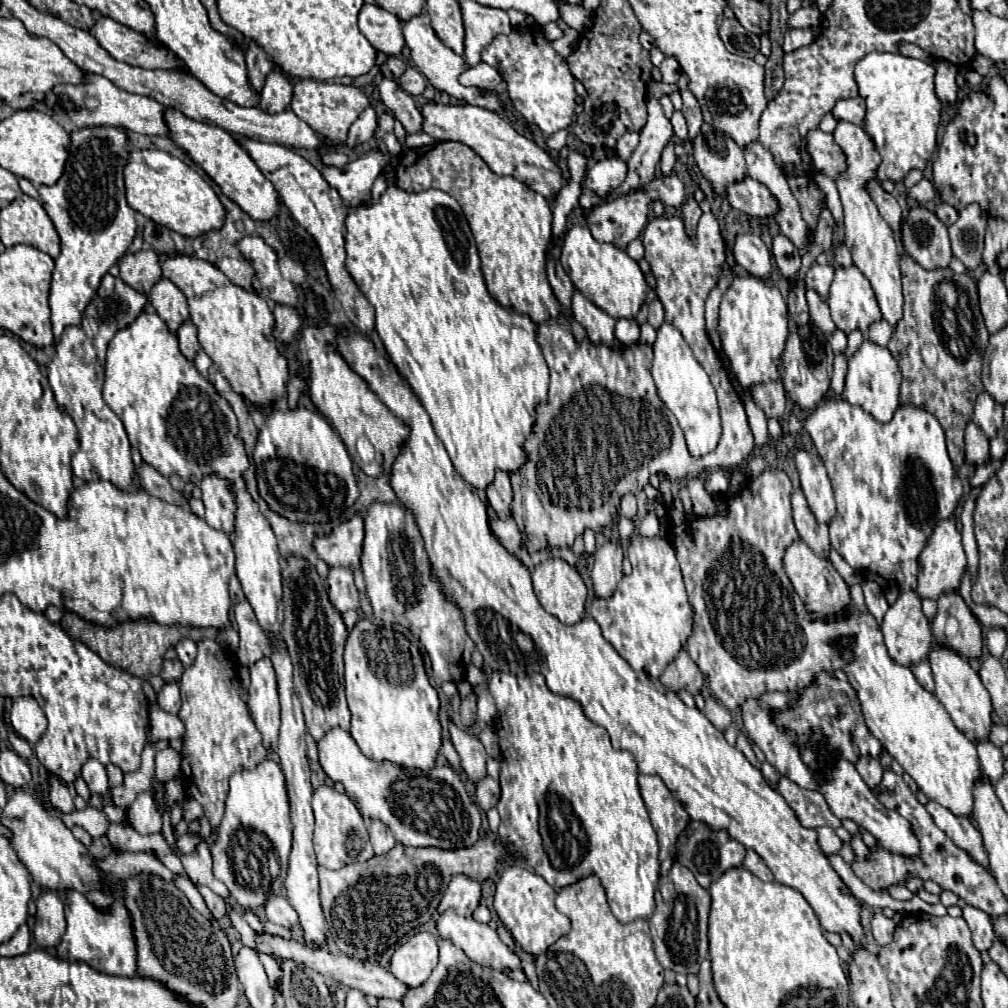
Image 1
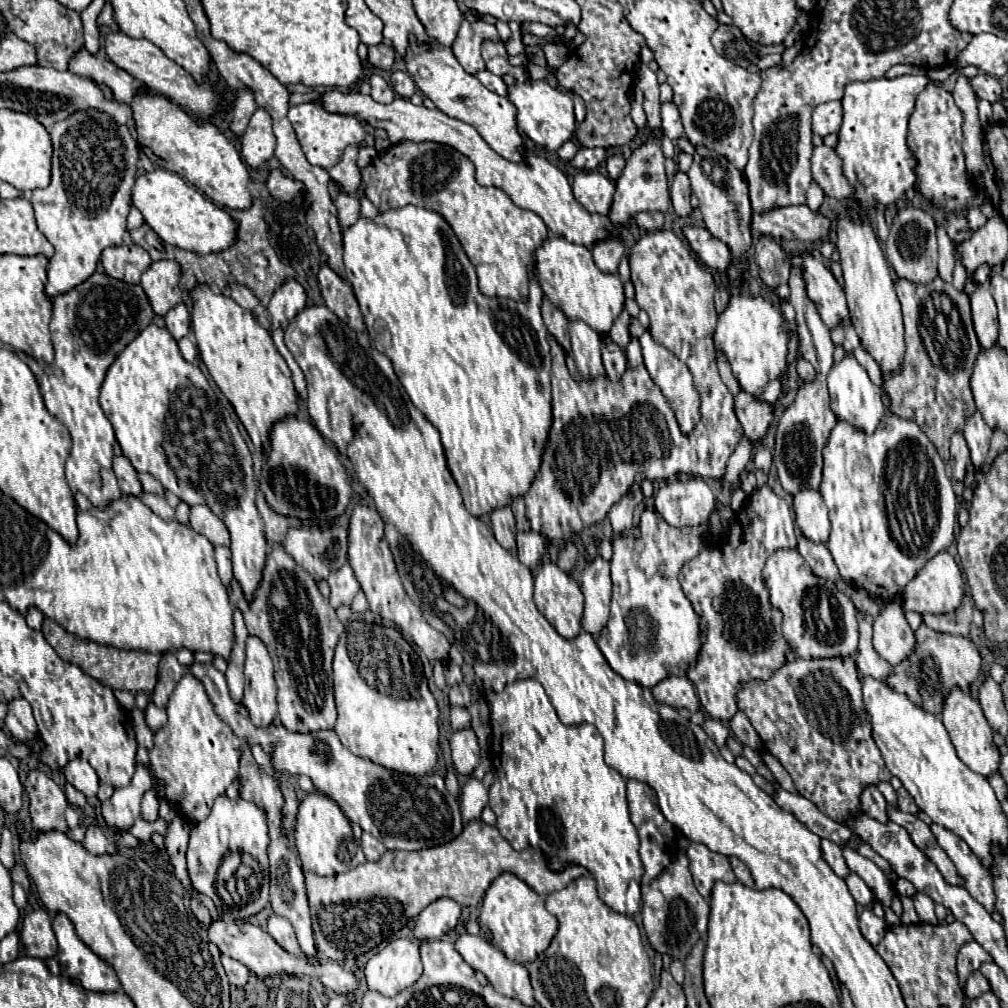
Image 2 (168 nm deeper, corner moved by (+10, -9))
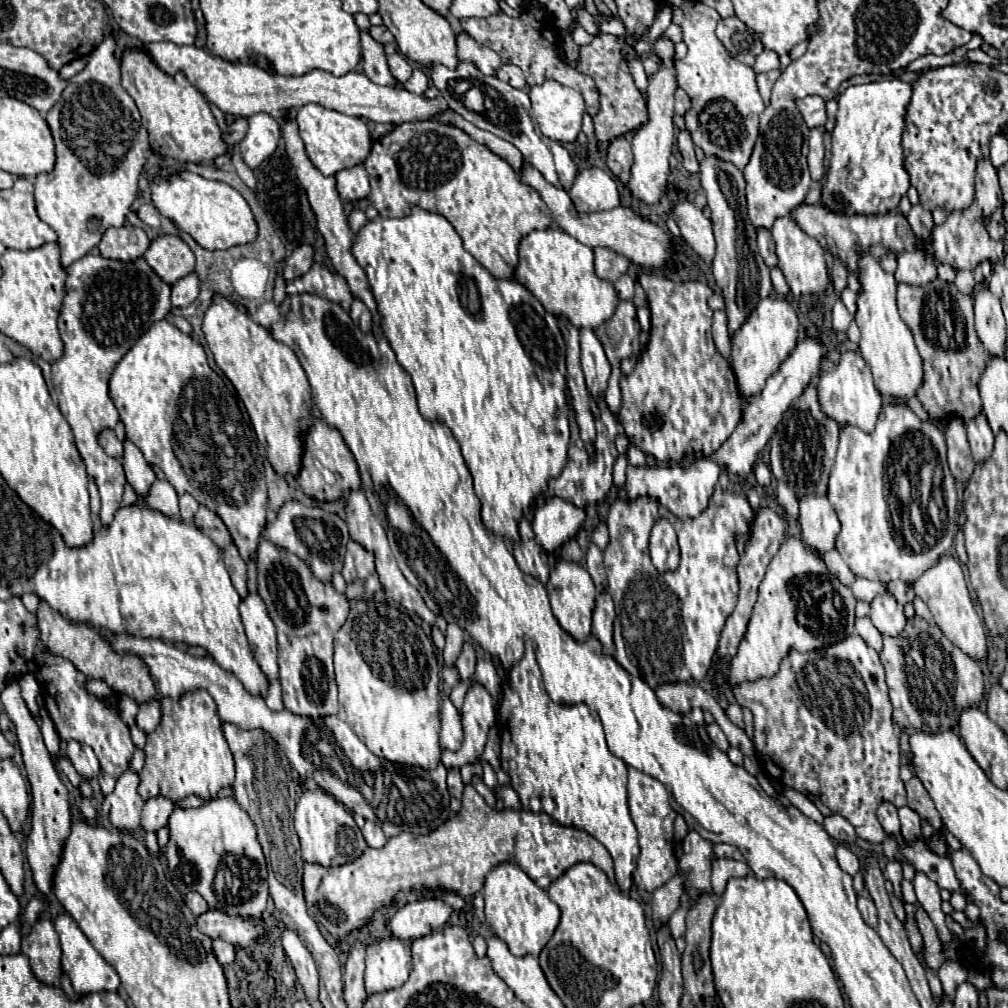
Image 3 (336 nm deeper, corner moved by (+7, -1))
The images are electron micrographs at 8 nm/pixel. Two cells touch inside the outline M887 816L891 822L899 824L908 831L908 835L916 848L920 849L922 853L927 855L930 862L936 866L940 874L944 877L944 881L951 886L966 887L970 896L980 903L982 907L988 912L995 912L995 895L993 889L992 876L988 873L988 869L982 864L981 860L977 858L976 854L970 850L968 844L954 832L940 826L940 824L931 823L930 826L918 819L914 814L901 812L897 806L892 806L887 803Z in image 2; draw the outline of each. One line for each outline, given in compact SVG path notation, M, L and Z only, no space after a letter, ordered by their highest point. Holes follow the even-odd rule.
M887 803L886 811L891 822L899 824L908 831L908 835L910 835L916 848L927 855L930 862L940 871L946 883L951 886L965 887L962 876L958 874L958 869L954 866L952 860L948 858L946 852L940 848L928 824L922 822L921 819L919 820L914 814L901 812L900 808L892 806L890 803Z
M931 823L930 831L934 834L940 848L946 852L948 858L958 869L958 874L962 876L970 896L980 903L988 913L995 912L992 876L981 860L970 850L962 838L940 824Z

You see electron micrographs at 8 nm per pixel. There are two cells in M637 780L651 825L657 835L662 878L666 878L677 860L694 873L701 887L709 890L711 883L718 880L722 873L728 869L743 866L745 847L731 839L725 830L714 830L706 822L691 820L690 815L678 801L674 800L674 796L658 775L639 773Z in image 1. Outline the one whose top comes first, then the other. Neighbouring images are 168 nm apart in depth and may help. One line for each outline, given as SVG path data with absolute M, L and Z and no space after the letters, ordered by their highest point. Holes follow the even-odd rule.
M639 773L637 780L642 800L644 801L646 810L648 810L651 825L657 835L660 874L662 878L666 878L667 873L669 873L675 860L677 860L678 836L686 829L691 817L686 813L684 807L678 801L674 800L674 796L672 796L672 793L670 793L670 790L668 790L668 787L666 787L666 784L664 784L664 781L658 775Z
M690 820L686 829L678 836L677 861L690 869L698 884L707 890L711 883L718 880L728 869L743 866L744 858L745 847L742 844L731 839L725 830L711 829L706 822Z

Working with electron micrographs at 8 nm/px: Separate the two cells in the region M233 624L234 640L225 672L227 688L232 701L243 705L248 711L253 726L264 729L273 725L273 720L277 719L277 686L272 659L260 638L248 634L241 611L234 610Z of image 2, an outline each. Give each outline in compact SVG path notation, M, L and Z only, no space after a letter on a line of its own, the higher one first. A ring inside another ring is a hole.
M234 610L233 624L234 640L229 661L227 661L225 677L232 701L234 701L235 704L241 705L244 689L243 673L245 667L246 639L248 639L249 636L241 611Z
M248 636L245 648L244 689L241 705L257 729L273 725L277 719L277 686L273 663L258 637Z

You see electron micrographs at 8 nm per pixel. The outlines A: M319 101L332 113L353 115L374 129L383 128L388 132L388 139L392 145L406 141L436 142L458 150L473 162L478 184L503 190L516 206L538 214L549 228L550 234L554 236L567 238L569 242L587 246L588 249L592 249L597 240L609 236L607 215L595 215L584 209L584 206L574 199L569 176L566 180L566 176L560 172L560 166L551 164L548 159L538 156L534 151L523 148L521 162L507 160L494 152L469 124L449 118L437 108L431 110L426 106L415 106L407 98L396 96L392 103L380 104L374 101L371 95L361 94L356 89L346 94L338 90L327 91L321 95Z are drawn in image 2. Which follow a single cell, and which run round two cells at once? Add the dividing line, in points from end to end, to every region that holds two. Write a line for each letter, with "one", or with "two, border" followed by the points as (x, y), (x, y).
A: one

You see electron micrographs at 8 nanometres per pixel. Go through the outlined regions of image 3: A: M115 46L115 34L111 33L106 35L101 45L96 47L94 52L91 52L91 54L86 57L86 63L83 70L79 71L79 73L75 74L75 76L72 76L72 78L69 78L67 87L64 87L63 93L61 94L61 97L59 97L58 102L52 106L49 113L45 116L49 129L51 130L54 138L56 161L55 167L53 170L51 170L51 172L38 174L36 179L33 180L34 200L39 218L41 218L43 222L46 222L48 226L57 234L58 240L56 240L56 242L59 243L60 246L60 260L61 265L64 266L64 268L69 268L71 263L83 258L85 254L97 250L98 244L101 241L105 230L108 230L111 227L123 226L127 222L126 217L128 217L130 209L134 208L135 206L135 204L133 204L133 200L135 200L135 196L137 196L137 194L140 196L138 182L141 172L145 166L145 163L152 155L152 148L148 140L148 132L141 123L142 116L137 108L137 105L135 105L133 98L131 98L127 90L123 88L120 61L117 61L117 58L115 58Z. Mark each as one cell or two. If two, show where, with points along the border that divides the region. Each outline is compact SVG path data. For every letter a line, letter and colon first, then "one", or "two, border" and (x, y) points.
A: one

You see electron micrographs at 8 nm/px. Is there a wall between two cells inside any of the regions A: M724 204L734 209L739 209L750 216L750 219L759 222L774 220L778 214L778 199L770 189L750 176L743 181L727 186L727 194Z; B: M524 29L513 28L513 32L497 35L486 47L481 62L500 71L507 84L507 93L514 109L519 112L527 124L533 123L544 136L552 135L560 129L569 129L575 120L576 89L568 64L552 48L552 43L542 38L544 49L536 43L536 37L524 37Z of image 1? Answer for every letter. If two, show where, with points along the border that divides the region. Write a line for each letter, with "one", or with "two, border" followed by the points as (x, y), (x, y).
A: one
B: one

